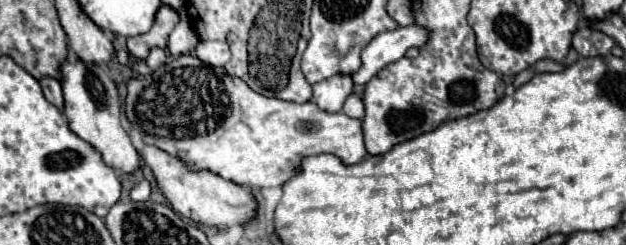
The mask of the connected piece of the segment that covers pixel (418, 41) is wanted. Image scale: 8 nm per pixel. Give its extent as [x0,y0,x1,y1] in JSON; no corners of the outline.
[353,23,429,85]

